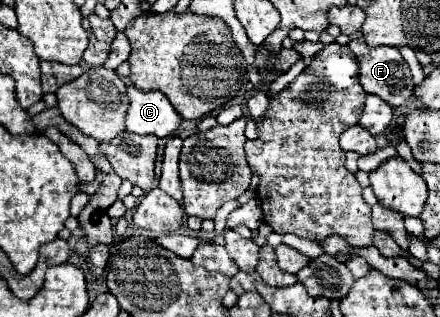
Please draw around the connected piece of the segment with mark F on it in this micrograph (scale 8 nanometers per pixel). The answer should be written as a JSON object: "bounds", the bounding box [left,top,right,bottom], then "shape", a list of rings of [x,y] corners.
{"bounds":[349,40,413,106],"shape":[[[351,40],[349,48],[359,60],[359,84],[363,86],[363,90],[367,94],[379,96],[381,100],[385,100],[391,106],[405,104],[405,100],[413,94],[413,80],[411,80],[409,66],[403,60],[403,56],[399,54],[399,50],[391,48],[391,46],[369,48],[363,40]]]}

